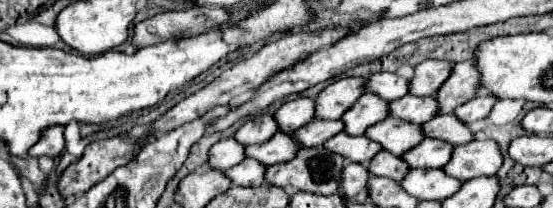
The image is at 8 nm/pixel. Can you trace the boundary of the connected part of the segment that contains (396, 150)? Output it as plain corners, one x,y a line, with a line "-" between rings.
389,117
369,127
365,131
365,137
377,141
383,147
383,151
389,151
393,155
403,155
405,151
421,143
425,135
421,131
421,125
413,125
413,123
405,123
401,119

